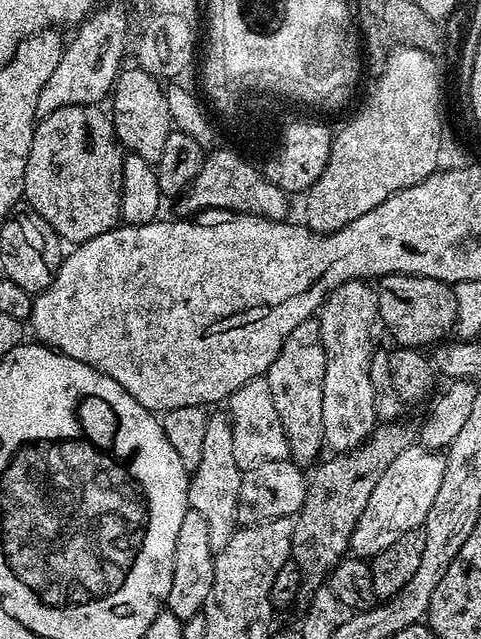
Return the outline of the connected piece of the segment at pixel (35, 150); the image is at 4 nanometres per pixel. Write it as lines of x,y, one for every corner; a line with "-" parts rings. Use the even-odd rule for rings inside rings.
94,104
62,106
62,110
54,110
54,114
39,117
26,162
23,199
27,207
46,218
61,241
68,243
69,240
72,246
84,244
90,238
98,238
98,234
106,234
117,227
121,219
120,196
124,185
125,153
116,139
113,117
102,109

